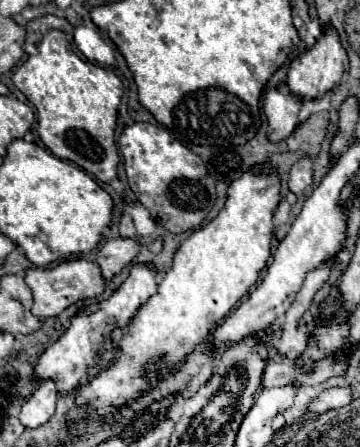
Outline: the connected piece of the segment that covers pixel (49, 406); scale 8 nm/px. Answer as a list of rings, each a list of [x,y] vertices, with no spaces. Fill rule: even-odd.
[[[52,380],[42,382],[36,392],[32,394],[32,398],[22,406],[20,410],[20,424],[24,428],[38,428],[42,424],[46,424],[50,420],[50,416],[54,414],[56,408],[56,400],[58,400],[58,392]]]

